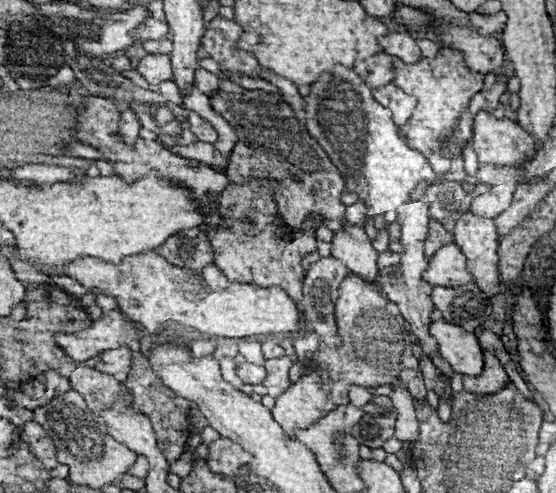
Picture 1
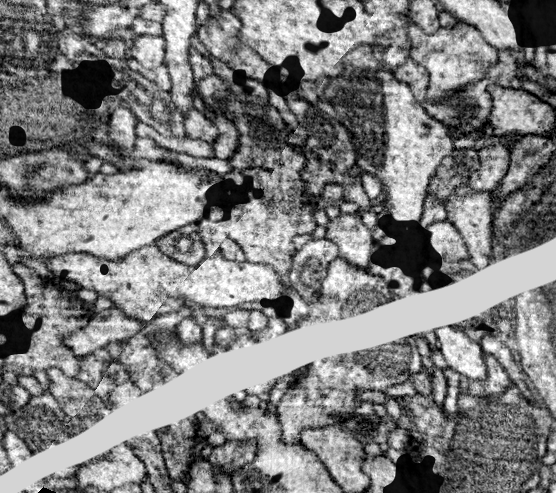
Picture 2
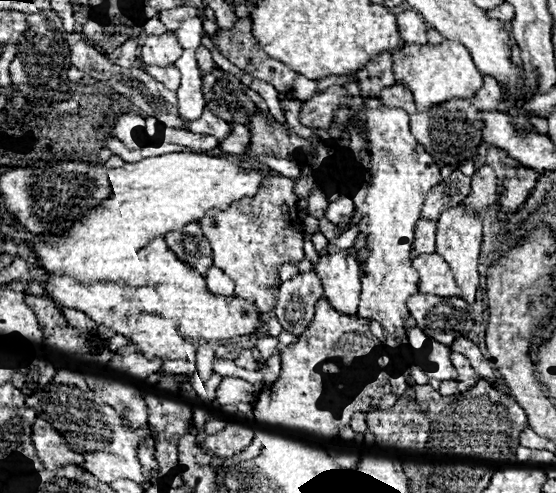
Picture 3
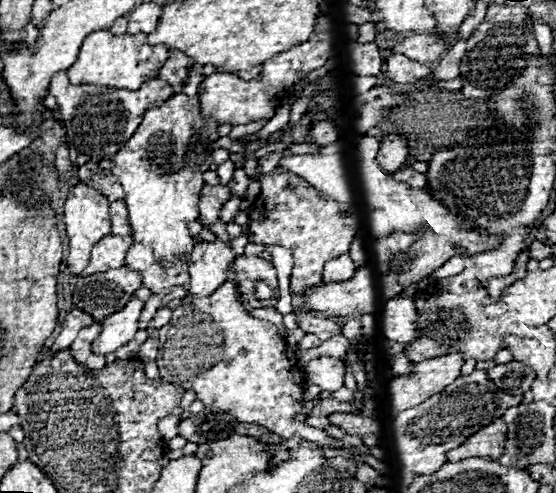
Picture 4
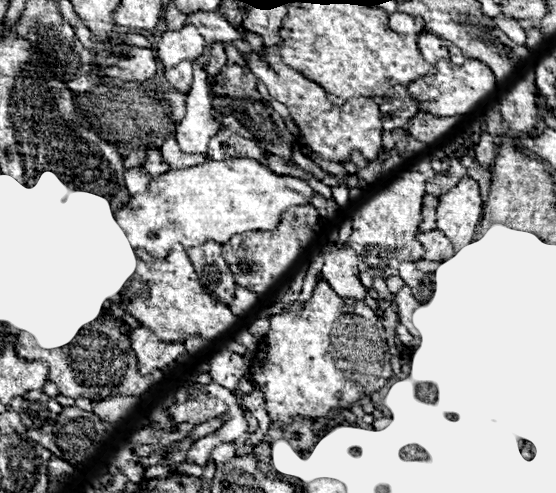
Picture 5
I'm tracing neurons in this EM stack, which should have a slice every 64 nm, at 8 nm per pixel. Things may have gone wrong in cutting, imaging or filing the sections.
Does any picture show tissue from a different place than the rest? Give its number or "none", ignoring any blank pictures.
none

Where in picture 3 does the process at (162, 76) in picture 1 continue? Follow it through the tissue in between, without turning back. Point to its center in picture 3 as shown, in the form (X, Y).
(156, 51)

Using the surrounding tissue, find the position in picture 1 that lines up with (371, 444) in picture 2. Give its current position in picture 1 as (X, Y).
(372, 449)

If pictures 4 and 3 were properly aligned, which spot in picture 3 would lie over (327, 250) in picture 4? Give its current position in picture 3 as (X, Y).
(233, 264)

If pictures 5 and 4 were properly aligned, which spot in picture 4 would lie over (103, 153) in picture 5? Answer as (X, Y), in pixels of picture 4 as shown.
(446, 154)

